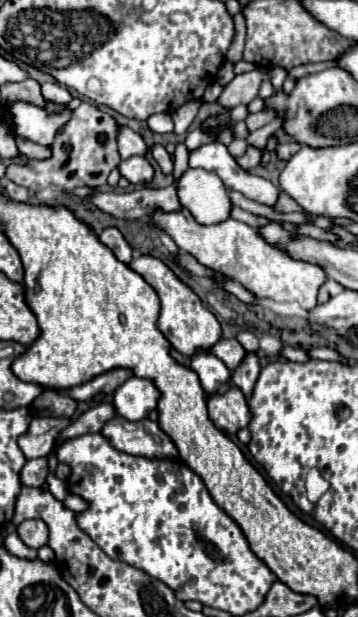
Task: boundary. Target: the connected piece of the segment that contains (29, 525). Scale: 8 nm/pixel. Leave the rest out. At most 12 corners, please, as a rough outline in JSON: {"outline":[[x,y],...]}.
{"outline":[[23,520],[17,534],[25,546],[39,550],[49,540],[43,520]]}

